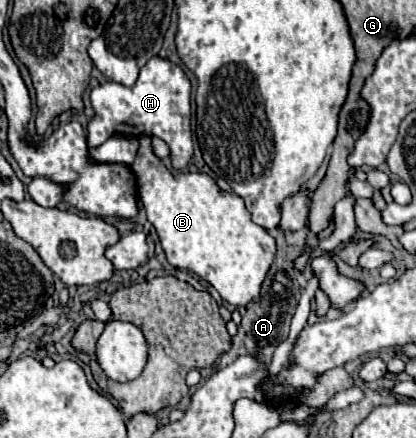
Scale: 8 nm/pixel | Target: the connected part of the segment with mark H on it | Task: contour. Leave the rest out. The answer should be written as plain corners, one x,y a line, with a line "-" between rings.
153,57
141,69
139,79
133,87
125,87
115,81
107,81
103,85
93,87
91,91
91,105
93,105
93,119
87,125
87,143
89,147
99,147
111,135
155,135
161,137
171,149
171,165
173,169
185,169
193,157
193,143
191,143
191,83
185,77
183,69
169,59

